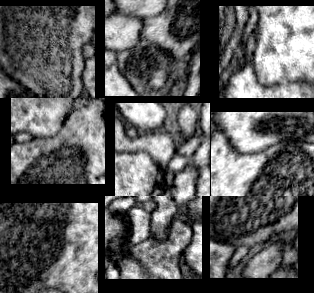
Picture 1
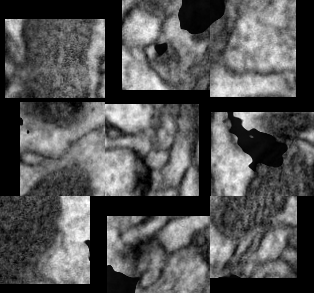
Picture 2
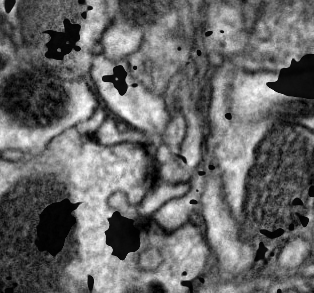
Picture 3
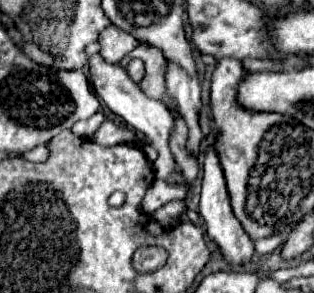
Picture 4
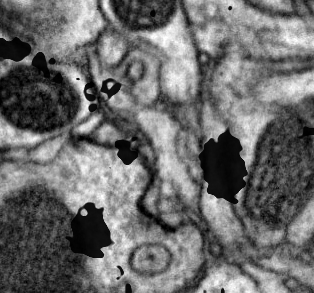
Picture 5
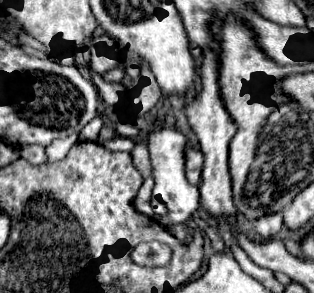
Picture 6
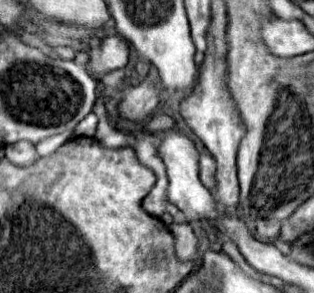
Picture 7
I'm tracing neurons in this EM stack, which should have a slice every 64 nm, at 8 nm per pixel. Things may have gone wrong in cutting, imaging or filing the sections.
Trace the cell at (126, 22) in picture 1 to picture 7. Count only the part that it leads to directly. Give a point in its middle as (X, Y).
(113, 56)

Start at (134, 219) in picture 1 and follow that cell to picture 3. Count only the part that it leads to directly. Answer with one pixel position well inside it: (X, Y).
(150, 259)

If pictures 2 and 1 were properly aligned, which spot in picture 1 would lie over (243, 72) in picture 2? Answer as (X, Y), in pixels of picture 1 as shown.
(275, 80)

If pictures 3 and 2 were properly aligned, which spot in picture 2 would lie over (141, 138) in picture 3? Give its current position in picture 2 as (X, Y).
(130, 144)

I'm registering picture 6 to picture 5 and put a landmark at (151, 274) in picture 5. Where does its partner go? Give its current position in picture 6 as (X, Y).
(152, 268)

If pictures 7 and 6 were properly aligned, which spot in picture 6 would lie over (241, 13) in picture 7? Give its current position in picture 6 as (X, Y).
(247, 16)

